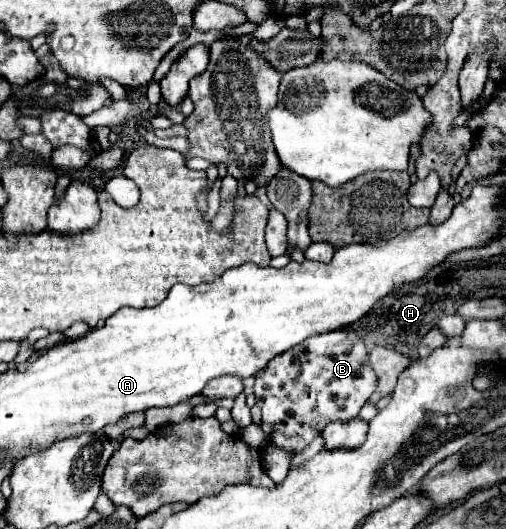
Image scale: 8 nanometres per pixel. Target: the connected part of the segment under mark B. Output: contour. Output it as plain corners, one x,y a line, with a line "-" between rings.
338,329
334,333
322,333
322,337
310,337
302,345
296,345
294,349
288,349
286,353
280,353
270,361
264,373
256,377
254,383
254,395
256,405
262,409
262,429
268,435
270,443
274,443
278,449
284,449
288,453
302,453
330,421
350,421
354,419
362,405
368,401
368,397
376,389
376,375
368,365
368,351
364,343
350,331
350,329

